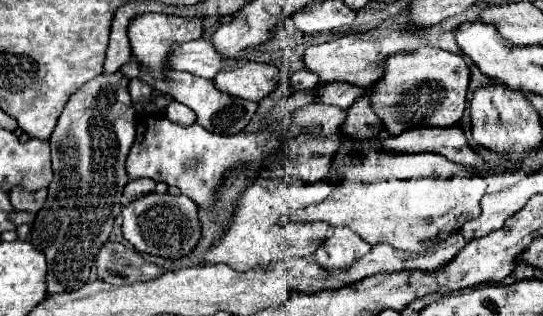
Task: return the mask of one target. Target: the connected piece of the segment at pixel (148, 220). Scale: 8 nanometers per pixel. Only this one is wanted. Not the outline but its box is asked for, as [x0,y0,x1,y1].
[123,193,201,259]

